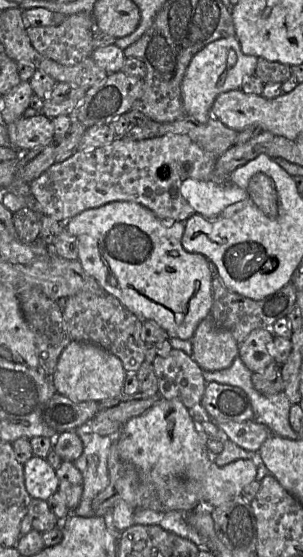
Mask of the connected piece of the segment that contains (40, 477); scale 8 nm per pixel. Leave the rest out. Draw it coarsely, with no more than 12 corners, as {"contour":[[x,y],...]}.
{"contour":[[45,458],[24,463],[25,487],[34,499],[59,491],[59,479]]}

